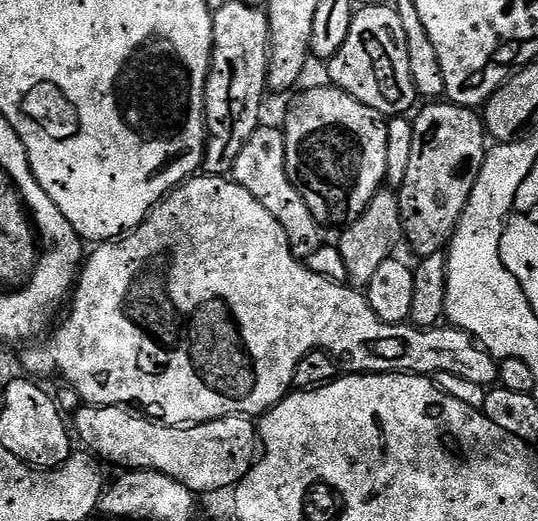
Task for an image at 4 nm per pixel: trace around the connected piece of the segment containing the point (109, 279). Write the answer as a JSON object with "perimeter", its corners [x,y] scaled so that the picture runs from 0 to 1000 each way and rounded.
{"perimeter":[[[366,336],[351,340],[340,355],[320,365],[310,378],[303,378],[279,407],[275,417],[260,434],[247,440],[242,447],[232,447],[229,455],[214,463],[195,463],[180,468],[178,478],[162,488],[160,499],[154,503],[152,514],[141,534],[141,545],[130,564],[130,591],[125,595],[126,610],[119,618],[110,618],[108,630],[95,641],[97,655],[84,658],[76,670],[52,670],[45,678],[45,701],[54,708],[50,714],[82,716],[87,708],[106,708],[117,727],[128,741],[141,747],[151,772],[165,777],[229,777],[232,781],[260,781],[253,777],[270,777],[275,785],[292,785],[299,793],[303,806],[314,816],[333,816],[336,820],[351,812],[377,812],[381,808],[401,808],[407,800],[444,800],[448,797],[489,797],[498,787],[507,785],[526,762],[535,760],[543,747],[543,722],[546,720],[546,704],[554,704],[554,689],[561,689],[561,681],[569,681],[586,670],[599,670],[604,678],[617,679],[625,687],[630,706],[641,718],[652,720],[656,716],[779,716],[783,720],[809,720],[814,716],[835,716],[836,720],[851,720],[859,727],[866,727],[866,735],[881,735],[894,743],[914,743],[929,729],[929,693],[914,683],[911,672],[901,666],[885,649],[875,647],[862,631],[849,631],[846,628],[805,628],[801,631],[777,631],[764,620],[749,624],[727,624],[710,612],[703,612],[703,605],[695,605],[695,597],[688,589],[682,568],[675,560],[664,559],[660,553],[649,551],[645,545],[615,539],[599,528],[584,528],[584,520],[576,520],[571,507],[563,499],[552,497],[543,486],[539,466],[532,459],[532,443],[524,436],[524,428],[517,428],[517,420],[509,420],[509,413],[502,413],[502,405],[494,405],[494,397],[487,397],[487,390],[480,390],[480,382],[472,382],[472,374],[465,374],[465,367],[457,367],[448,355],[439,353],[437,347],[426,344],[422,338],[396,340],[392,336]]]}

